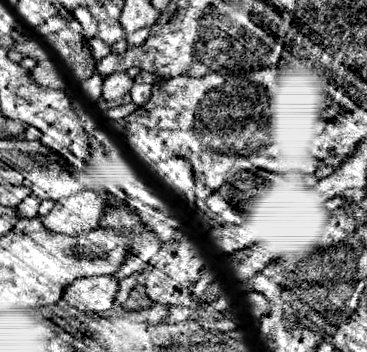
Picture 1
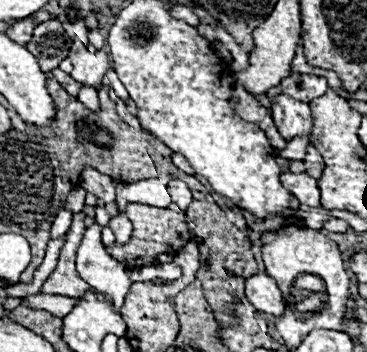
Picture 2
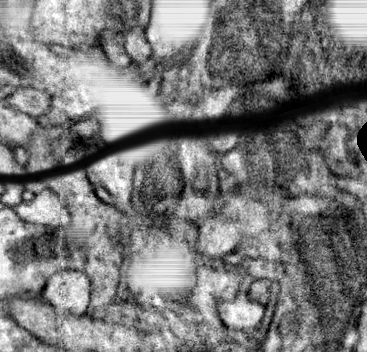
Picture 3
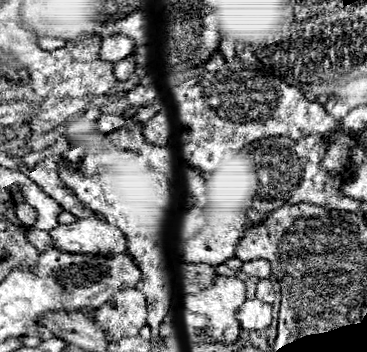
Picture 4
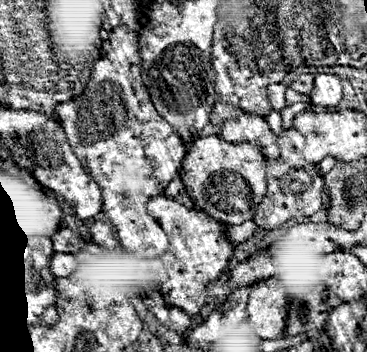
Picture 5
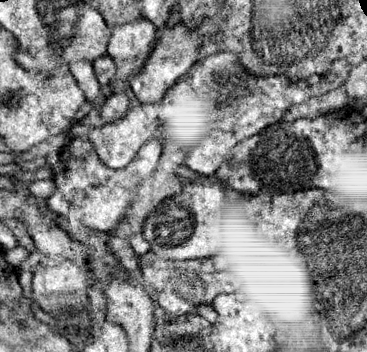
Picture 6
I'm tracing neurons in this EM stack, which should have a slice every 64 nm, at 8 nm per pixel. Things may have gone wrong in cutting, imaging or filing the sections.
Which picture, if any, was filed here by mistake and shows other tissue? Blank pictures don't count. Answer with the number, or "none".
2

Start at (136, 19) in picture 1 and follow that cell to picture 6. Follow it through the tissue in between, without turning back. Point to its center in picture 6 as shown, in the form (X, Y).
(132, 43)

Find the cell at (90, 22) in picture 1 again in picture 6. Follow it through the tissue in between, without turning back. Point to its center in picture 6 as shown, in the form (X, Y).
(85, 75)

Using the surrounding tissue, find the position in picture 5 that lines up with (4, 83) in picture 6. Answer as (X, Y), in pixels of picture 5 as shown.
(69, 342)

